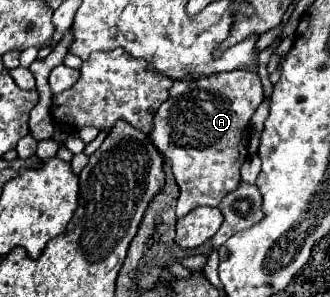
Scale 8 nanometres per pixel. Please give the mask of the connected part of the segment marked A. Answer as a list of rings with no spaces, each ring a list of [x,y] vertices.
[[[230,71],[200,81],[174,81],[168,101],[156,111],[152,141],[164,159],[170,161],[172,173],[180,187],[176,215],[184,217],[200,205],[218,207],[220,199],[238,187],[240,165],[248,157],[250,119],[262,103],[262,83],[258,73]]]

